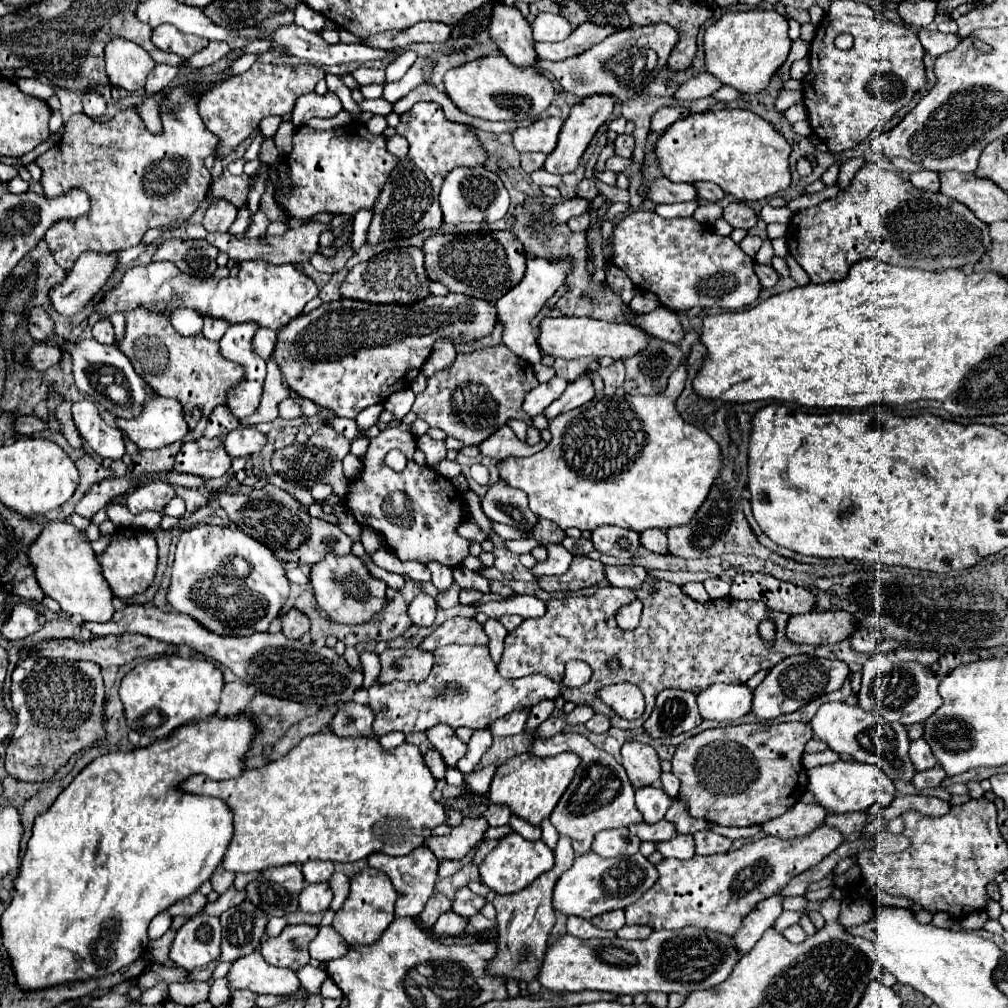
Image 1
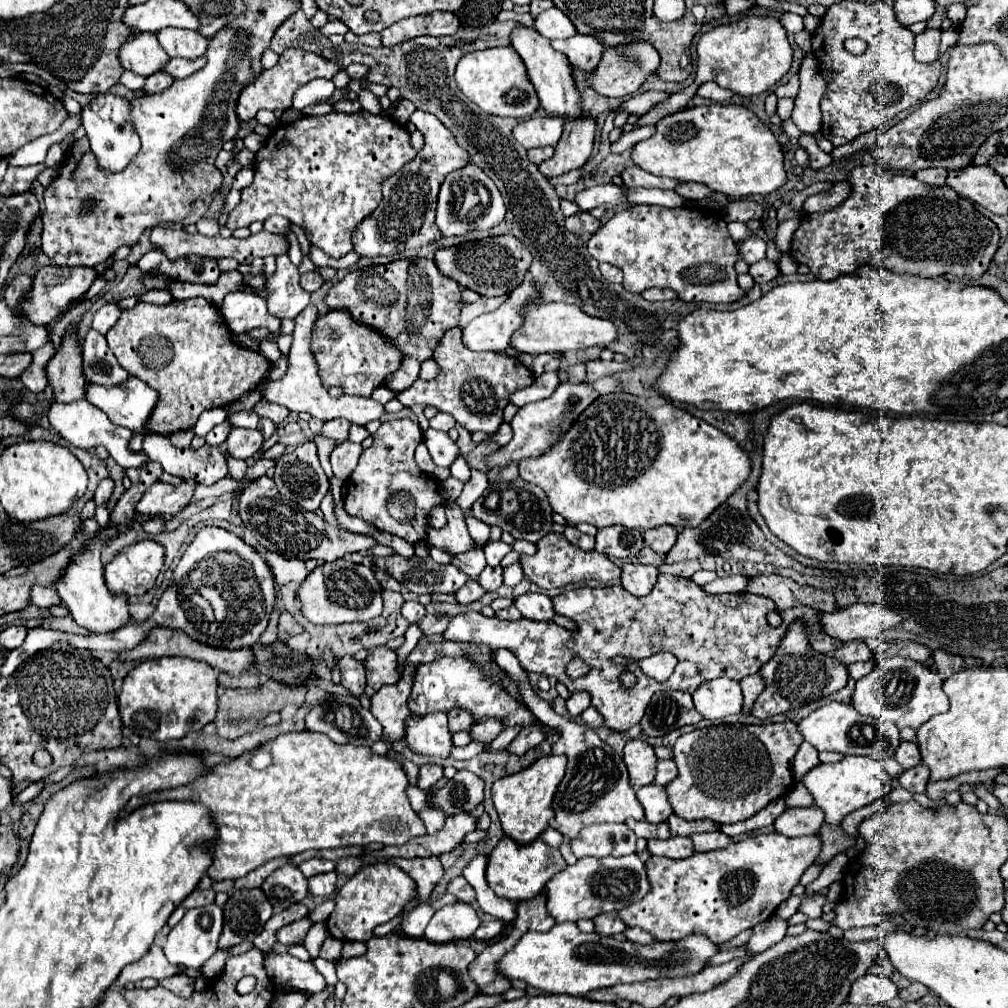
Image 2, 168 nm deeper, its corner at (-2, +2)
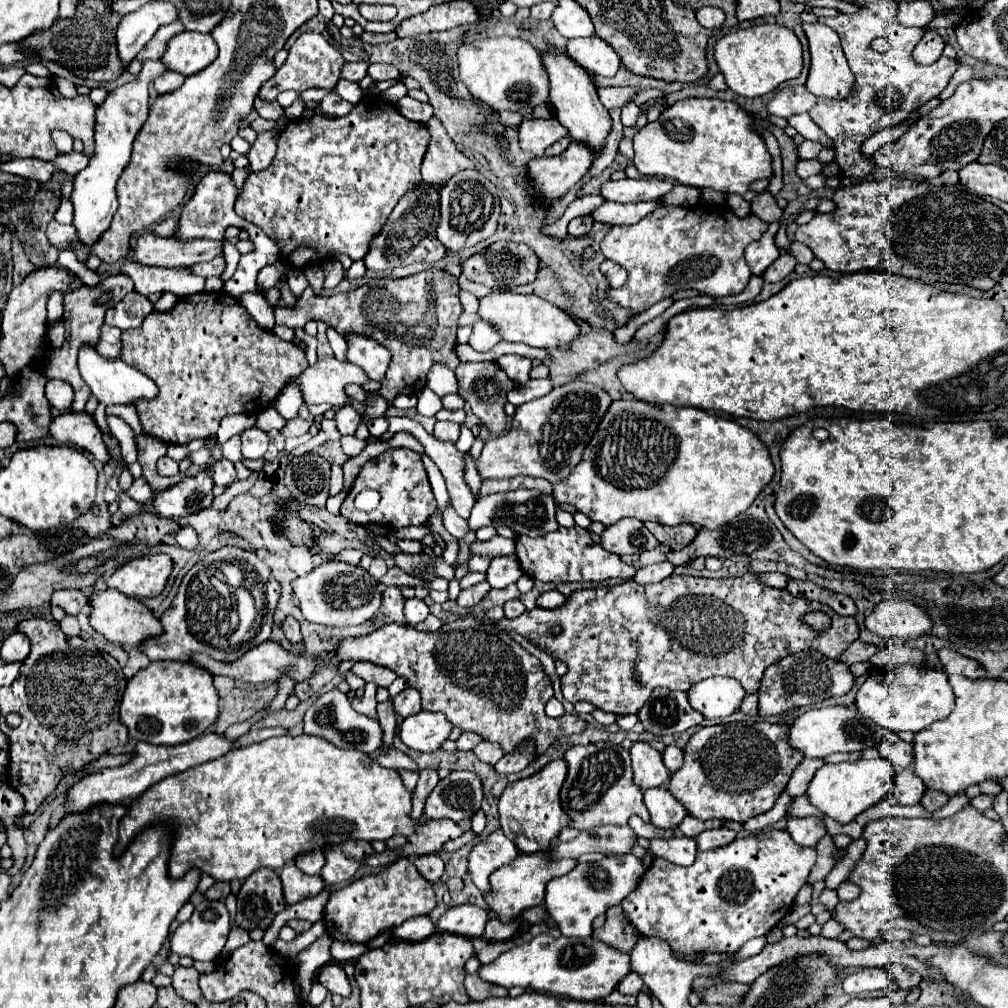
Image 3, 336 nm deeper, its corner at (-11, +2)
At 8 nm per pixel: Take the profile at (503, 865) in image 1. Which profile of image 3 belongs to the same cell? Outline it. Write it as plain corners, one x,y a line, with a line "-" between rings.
550,850
536,852
536,854
518,854
510,864
492,872
492,876
490,876
492,890
488,894
484,894
484,900
488,902
490,910
498,914
498,918
502,922
514,920
514,918
518,918
518,914
522,910
542,904
544,894
546,894
546,884
552,878
558,878
558,876
564,876
566,872
572,872
574,866
576,866
576,860
572,860
572,858
552,860

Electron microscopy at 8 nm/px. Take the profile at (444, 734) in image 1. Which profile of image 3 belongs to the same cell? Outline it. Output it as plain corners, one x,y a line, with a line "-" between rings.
420,710
414,716
408,716
400,726
402,742
416,752
436,752
448,740
452,724
440,716
440,712

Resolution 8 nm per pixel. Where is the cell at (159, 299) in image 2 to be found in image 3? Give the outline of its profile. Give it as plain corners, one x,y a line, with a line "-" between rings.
130,292
128,296
124,296
122,302
118,302
114,308
106,312
106,324
116,326
120,330
138,328
152,310
154,304
148,298
140,296
138,292

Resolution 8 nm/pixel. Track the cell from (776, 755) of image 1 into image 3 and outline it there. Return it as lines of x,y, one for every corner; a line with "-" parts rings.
736,722
700,728
684,748
684,764
670,778
670,794
688,814
710,820
746,820
768,812
786,788
804,754
790,744
790,726
768,722

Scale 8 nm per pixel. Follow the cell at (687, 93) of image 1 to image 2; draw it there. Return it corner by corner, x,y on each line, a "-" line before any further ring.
657,90
639,92
639,94
635,94
635,96
627,98
627,100
623,100
623,102
619,104
619,108
627,110
627,112
631,112
631,114
639,114
639,116
643,116
647,110
653,108
653,104
665,100
667,96
669,96
667,92
657,92

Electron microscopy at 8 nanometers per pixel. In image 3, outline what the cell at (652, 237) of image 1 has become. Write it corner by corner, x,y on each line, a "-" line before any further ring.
714,204
694,208
662,206
636,224
612,226
600,248
608,260
628,270
628,282
618,290
610,290
608,296
636,314
686,288
708,296
740,294
752,276
744,260
744,248
758,240
766,228
768,224
754,214
736,218
728,208

